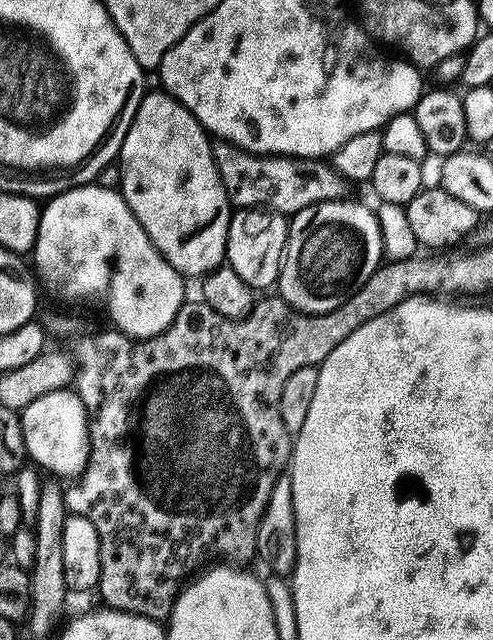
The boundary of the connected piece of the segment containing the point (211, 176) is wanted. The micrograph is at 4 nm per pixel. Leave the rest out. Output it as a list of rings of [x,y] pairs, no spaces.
[[[162,89],[157,90],[158,91],[151,90],[142,96],[140,105],[134,114],[132,125],[128,129],[128,133],[122,142],[122,150],[120,152],[120,194],[122,200],[130,206],[130,212],[134,214],[136,221],[140,221],[144,233],[148,233],[148,237],[152,241],[154,248],[177,269],[179,275],[183,277],[189,277],[189,275],[205,277],[209,275],[211,271],[223,266],[226,258],[226,238],[228,237],[228,229],[230,228],[232,204],[229,197],[226,196],[222,178],[218,175],[216,161],[214,160],[212,139],[206,128],[200,126],[196,116],[191,113],[185,105],[178,102],[173,95]]]

